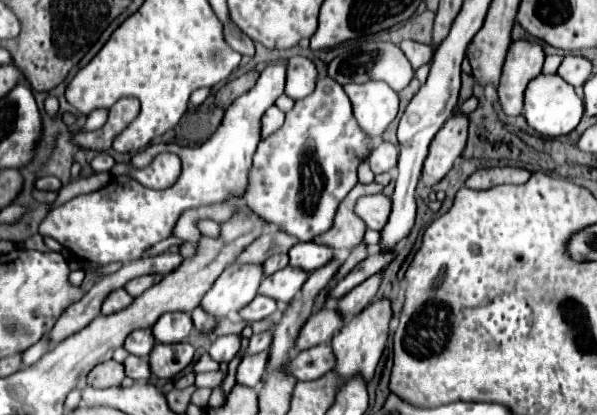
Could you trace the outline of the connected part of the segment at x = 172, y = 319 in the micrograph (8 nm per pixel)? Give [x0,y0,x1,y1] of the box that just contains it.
[153,312,193,344]

